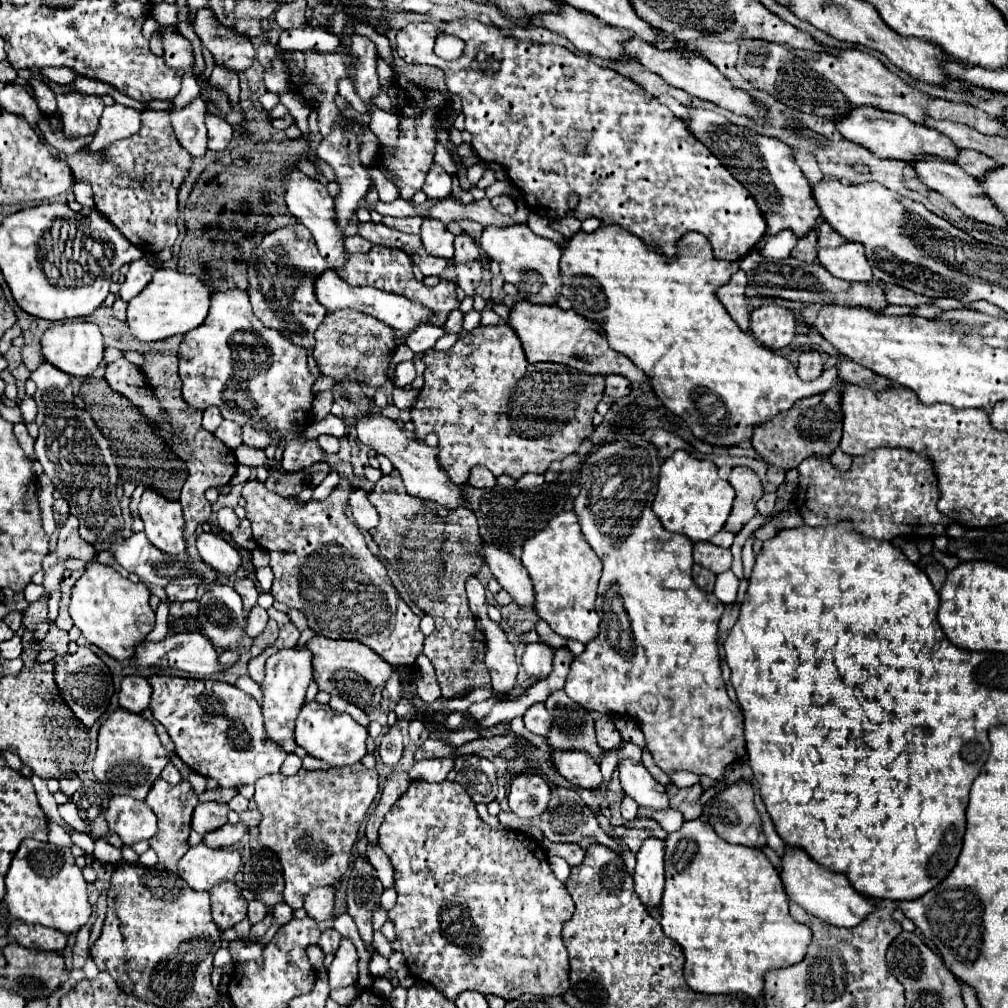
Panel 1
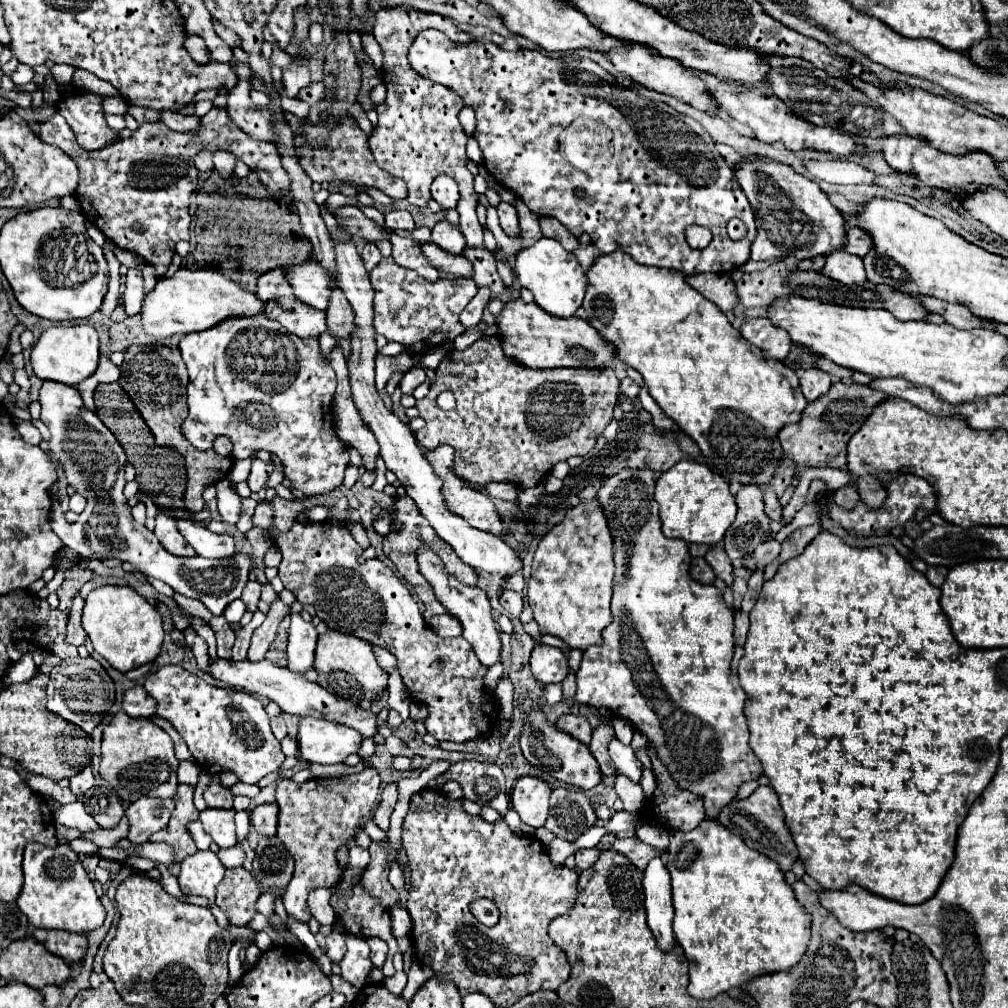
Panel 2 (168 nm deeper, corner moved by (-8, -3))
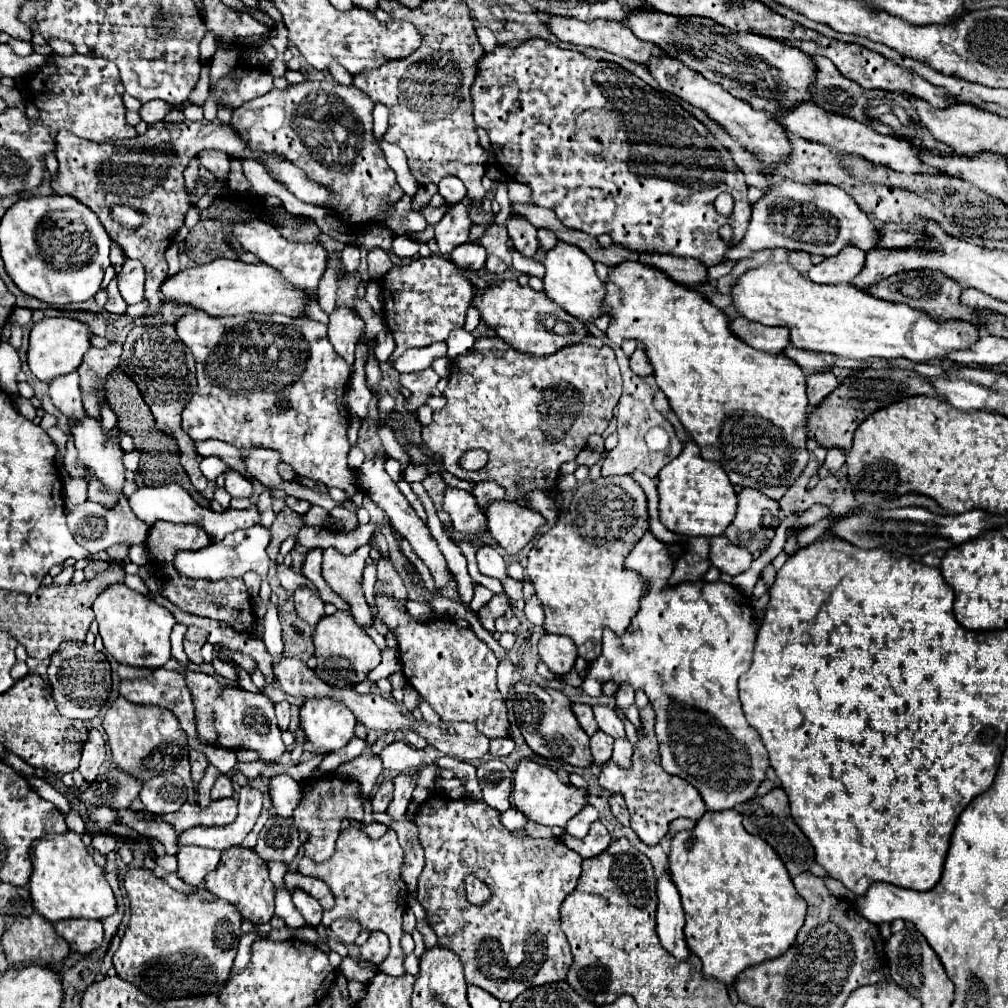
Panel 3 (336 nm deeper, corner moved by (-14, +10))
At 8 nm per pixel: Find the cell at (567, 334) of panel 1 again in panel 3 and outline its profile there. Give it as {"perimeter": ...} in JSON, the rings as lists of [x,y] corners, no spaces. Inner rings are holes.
{"perimeter":[[[516,280],[490,284],[486,292],[476,290],[472,304],[480,310],[482,320],[518,352],[552,356],[554,352],[588,338],[588,328],[584,322],[574,320],[568,312],[562,312],[562,308],[558,308],[558,304],[554,304],[544,292],[536,292],[530,286],[520,286]]]}

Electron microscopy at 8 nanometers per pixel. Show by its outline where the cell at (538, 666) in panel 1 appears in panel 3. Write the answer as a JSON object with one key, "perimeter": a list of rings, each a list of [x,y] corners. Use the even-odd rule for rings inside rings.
{"perimeter":[[[546,632],[538,642],[538,656],[556,676],[564,676],[574,668],[578,652],[568,636]]]}

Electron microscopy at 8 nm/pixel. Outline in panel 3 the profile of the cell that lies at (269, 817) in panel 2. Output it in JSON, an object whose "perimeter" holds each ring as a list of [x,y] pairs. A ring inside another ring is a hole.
{"perimeter":[[[280,774],[274,778],[268,778],[268,794],[272,800],[272,814],[290,818],[292,810],[298,806],[298,800],[302,796],[302,788],[298,788],[298,782],[290,778],[288,774]]]}

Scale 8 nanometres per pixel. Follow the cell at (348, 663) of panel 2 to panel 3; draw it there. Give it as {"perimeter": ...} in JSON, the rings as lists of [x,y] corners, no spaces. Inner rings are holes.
{"perimeter":[[[338,610],[332,616],[324,616],[314,630],[314,656],[318,658],[318,678],[328,684],[340,684],[346,688],[354,688],[358,682],[366,680],[368,672],[380,664],[380,650],[374,640],[354,622],[354,616],[346,610]]]}

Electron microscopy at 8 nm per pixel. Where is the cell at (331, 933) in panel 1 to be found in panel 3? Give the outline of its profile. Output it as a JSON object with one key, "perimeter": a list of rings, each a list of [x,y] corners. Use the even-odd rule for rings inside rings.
{"perimeter":[[[336,920],[330,924],[330,930],[342,944],[352,944],[360,934],[360,928],[358,924],[354,924],[354,920]]]}

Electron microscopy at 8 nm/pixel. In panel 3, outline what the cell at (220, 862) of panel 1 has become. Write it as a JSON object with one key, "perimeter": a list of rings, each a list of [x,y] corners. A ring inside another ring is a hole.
{"perimeter":[[[186,846],[178,852],[178,878],[186,884],[200,886],[204,878],[216,870],[220,862],[220,852],[202,848],[202,846]]]}

